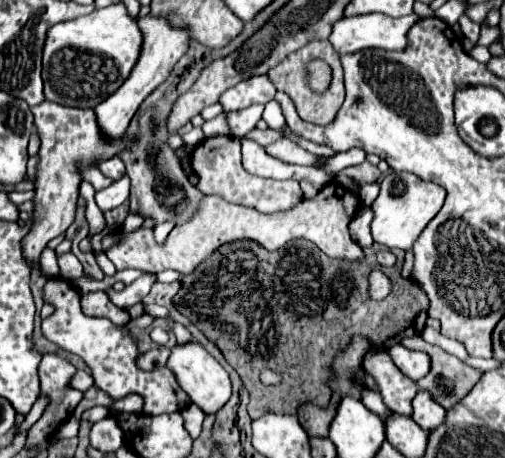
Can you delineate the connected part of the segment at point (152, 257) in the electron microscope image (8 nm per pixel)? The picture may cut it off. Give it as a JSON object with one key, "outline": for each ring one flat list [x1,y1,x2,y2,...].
{"outline":[[330,183,322,187,312,199,300,199,292,209,278,211,278,213,258,213,256,209,236,205,226,201,220,195,204,195,198,203,196,213,186,221,182,227,174,227,172,233,166,237,164,245,158,245,154,239,152,227,138,227,134,231,128,231,122,235,122,241,112,245,106,255,116,265,118,271,122,269,140,269,144,273,160,273,164,269,174,269,182,275,192,273,218,245,224,245,226,241,234,239,254,239,262,247,274,251,280,249,284,243,292,239,308,239,318,245,328,257,334,259,350,259,356,261,362,257,362,247,352,241,349,231,349,223,354,213,360,207,358,195,348,191,346,187,338,183]]}

